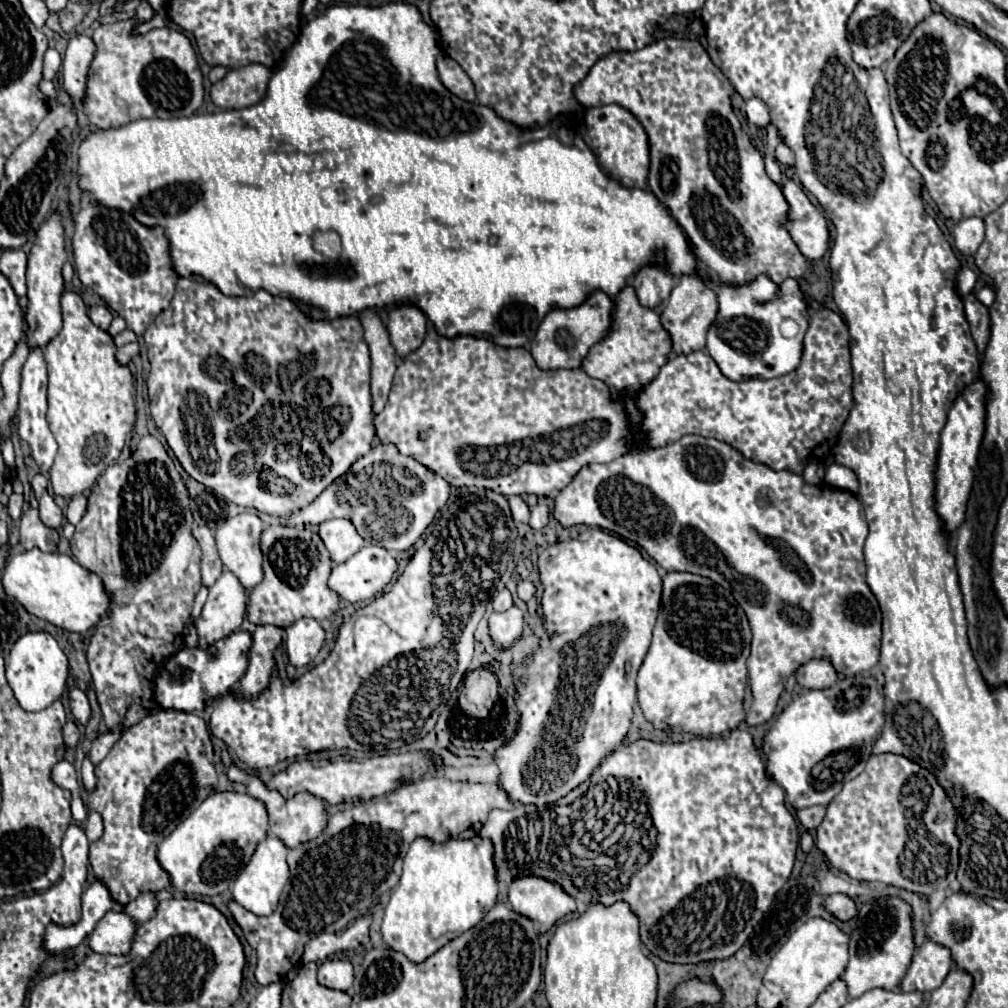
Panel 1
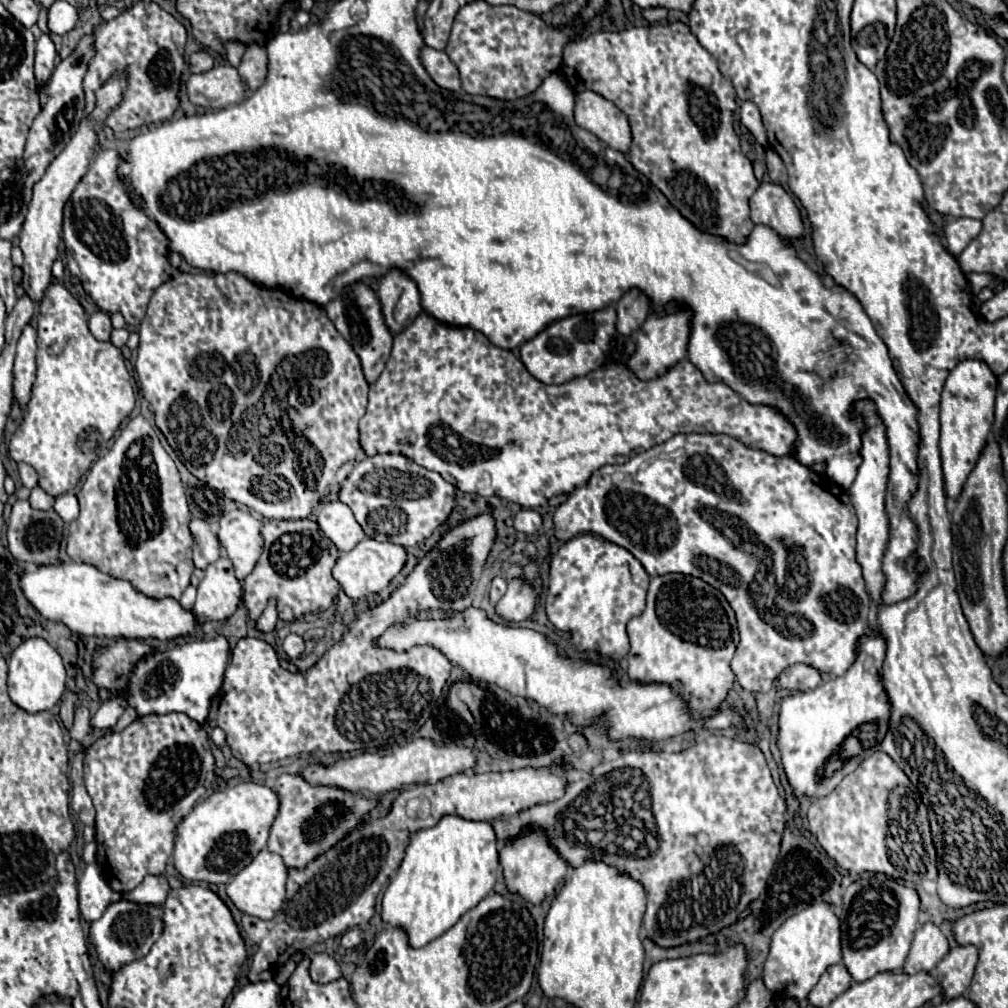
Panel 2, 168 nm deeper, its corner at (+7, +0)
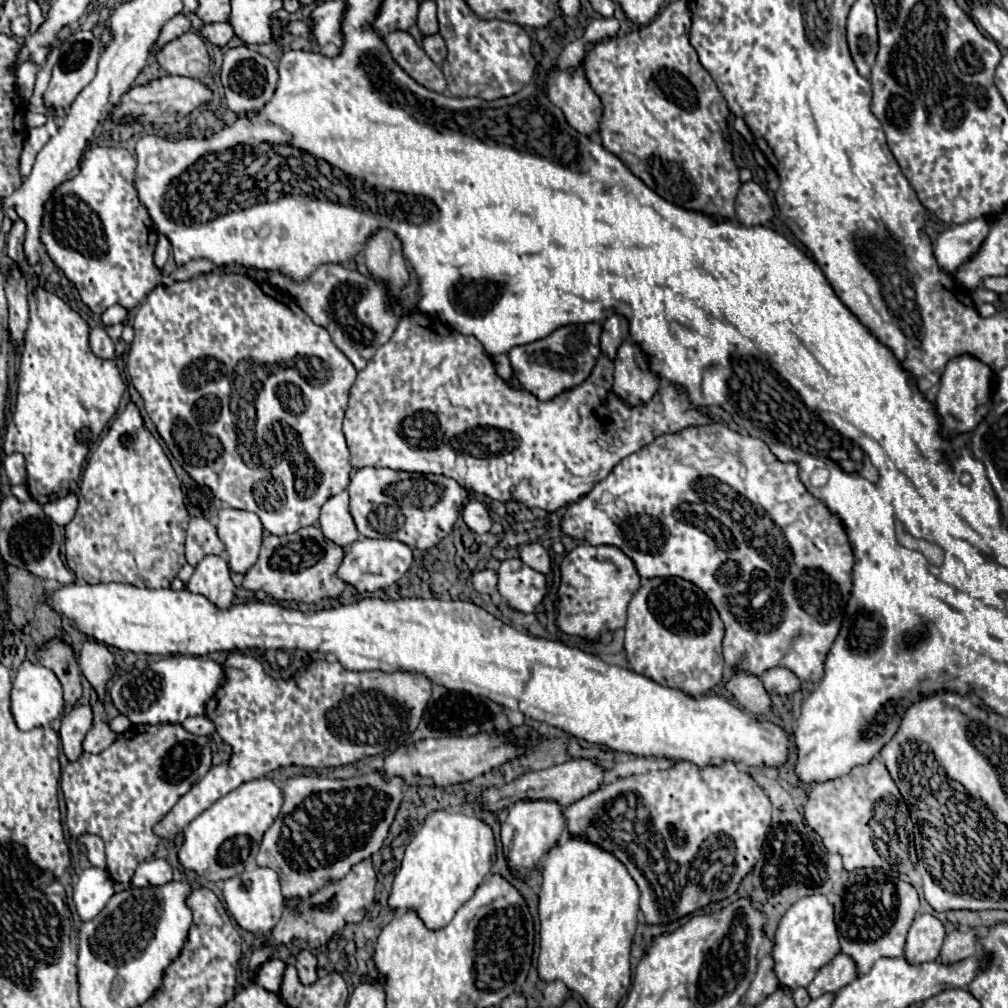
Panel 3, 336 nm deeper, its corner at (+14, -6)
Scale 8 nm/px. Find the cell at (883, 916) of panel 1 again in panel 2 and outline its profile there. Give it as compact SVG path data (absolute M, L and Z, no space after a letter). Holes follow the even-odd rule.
M865 872L843 894L841 906L841 944L843 964L855 982L873 978L877 972L897 972L909 954L917 930L919 894L915 888L899 884L887 874Z

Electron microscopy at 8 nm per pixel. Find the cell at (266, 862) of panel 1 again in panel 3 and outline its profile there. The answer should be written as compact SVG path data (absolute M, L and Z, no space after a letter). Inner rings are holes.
M254 868L254 870L246 870L230 880L224 882L222 888L224 900L226 900L226 908L228 912L234 916L234 920L248 932L252 934L268 934L280 920L282 914L282 904L284 904L284 896L280 892L280 884L278 884L278 874L270 868Z

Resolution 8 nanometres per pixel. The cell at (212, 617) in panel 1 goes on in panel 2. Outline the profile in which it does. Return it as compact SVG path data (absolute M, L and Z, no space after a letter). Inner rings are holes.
M227 556L205 568L205 576L197 586L197 600L193 612L203 622L227 620L233 616L241 600L241 584L233 574L233 564Z

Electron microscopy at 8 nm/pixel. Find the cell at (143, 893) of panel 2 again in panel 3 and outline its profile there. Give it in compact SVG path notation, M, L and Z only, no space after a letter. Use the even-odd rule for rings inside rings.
M152 858L142 862L136 868L136 874L132 878L132 886L134 888L148 888L148 886L164 886L172 880L172 868L166 860L160 858Z

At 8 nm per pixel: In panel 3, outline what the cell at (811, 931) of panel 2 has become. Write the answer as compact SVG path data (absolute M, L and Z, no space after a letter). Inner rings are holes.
M806 896L806 900L798 900L798 904L790 906L790 910L782 916L776 936L774 936L774 974L780 986L790 990L806 988L816 972L828 964L840 952L838 932L834 924L834 908L828 904L826 896Z

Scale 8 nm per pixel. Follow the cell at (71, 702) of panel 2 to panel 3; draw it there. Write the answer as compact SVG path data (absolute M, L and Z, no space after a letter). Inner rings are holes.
M50 640L40 650L40 662L54 670L58 676L62 688L64 688L64 716L74 708L78 698L82 696L82 684L80 684L80 668L74 660L74 652L68 644L60 640Z

